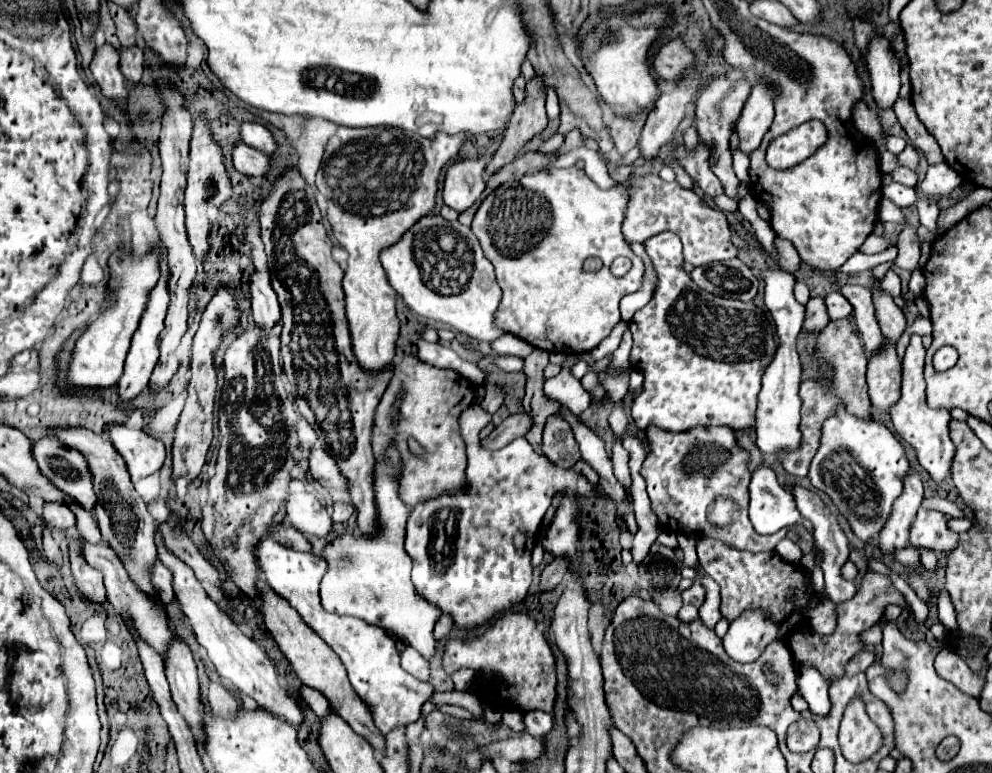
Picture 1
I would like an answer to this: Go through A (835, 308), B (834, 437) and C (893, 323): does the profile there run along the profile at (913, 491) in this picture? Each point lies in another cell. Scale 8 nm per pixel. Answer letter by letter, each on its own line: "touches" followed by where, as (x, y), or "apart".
A: apart
B: touches (895, 500)
C: apart

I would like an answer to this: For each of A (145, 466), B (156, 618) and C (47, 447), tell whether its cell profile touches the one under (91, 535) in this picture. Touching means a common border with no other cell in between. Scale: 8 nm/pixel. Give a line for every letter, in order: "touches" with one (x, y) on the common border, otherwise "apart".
A: apart
B: touches (91, 542)
C: touches (83, 506)

